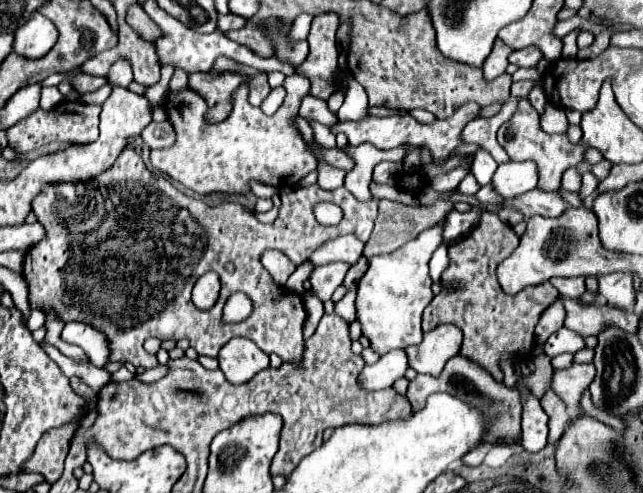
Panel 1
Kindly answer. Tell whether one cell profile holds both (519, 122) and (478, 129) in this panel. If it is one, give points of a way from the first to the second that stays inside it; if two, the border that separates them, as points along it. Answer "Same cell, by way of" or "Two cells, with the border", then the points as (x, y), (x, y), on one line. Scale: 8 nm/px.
Two cells, with the border (510, 161), (505, 149), (497, 142), (496, 135), (499, 128), (515, 113), (520, 99)

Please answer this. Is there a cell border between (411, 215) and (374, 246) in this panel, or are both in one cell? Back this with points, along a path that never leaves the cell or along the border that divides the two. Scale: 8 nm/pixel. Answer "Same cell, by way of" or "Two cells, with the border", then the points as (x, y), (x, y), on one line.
Same cell, by way of (393, 228)

